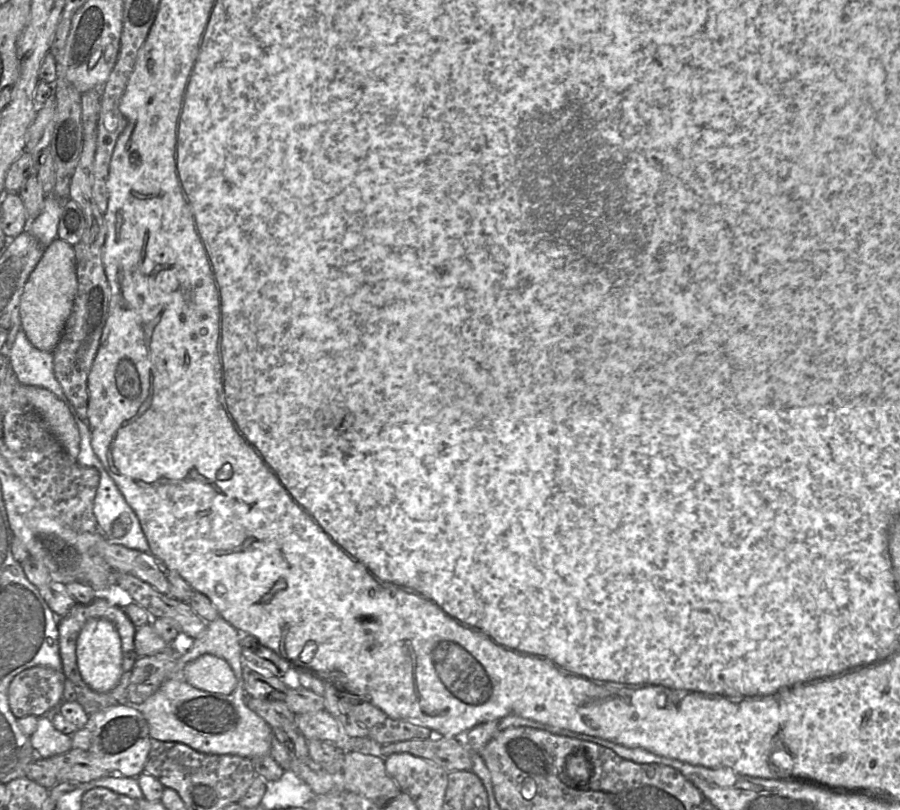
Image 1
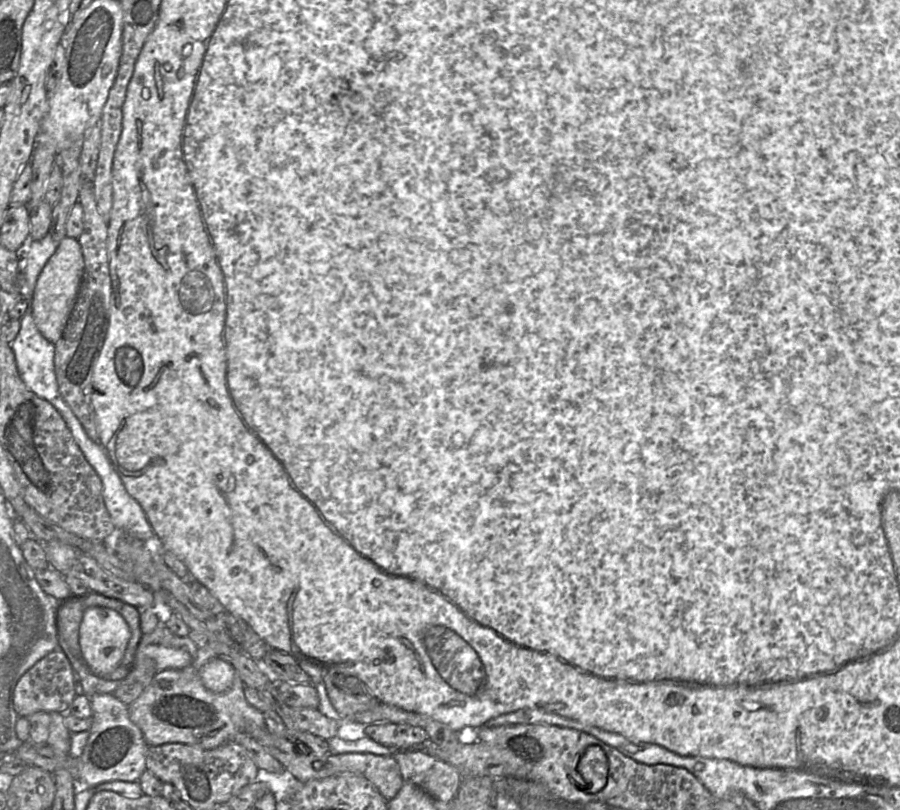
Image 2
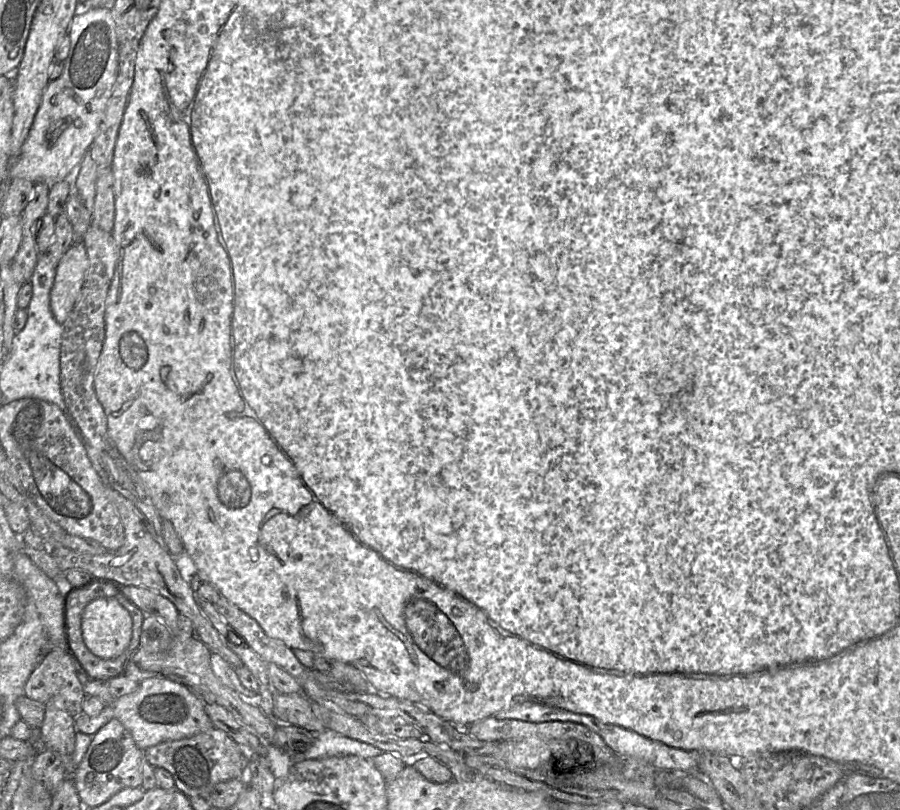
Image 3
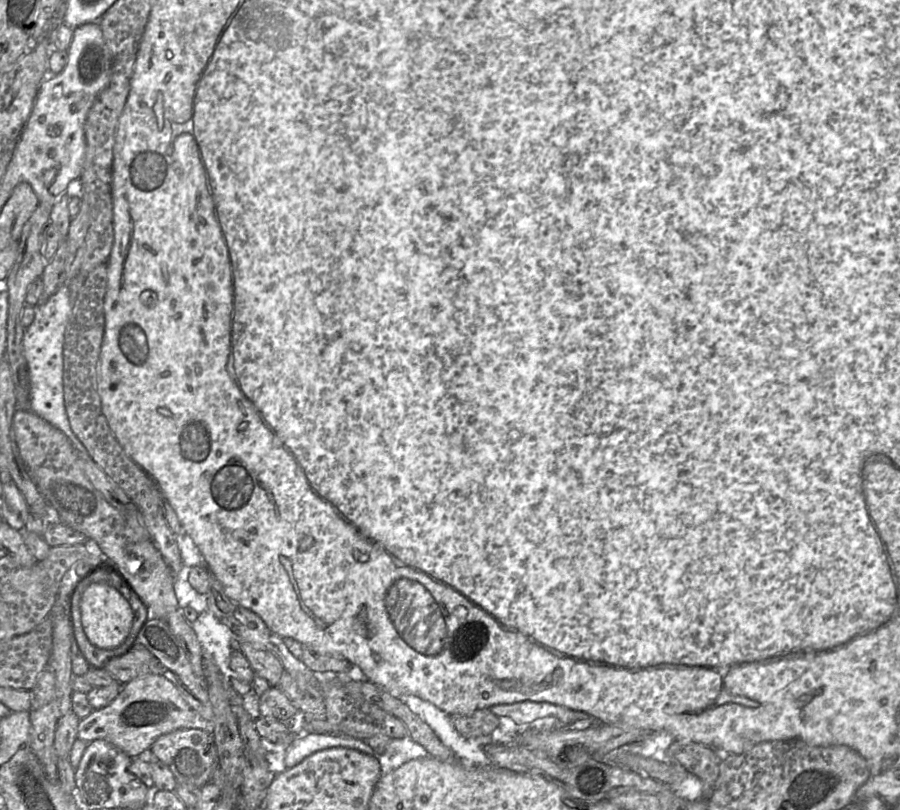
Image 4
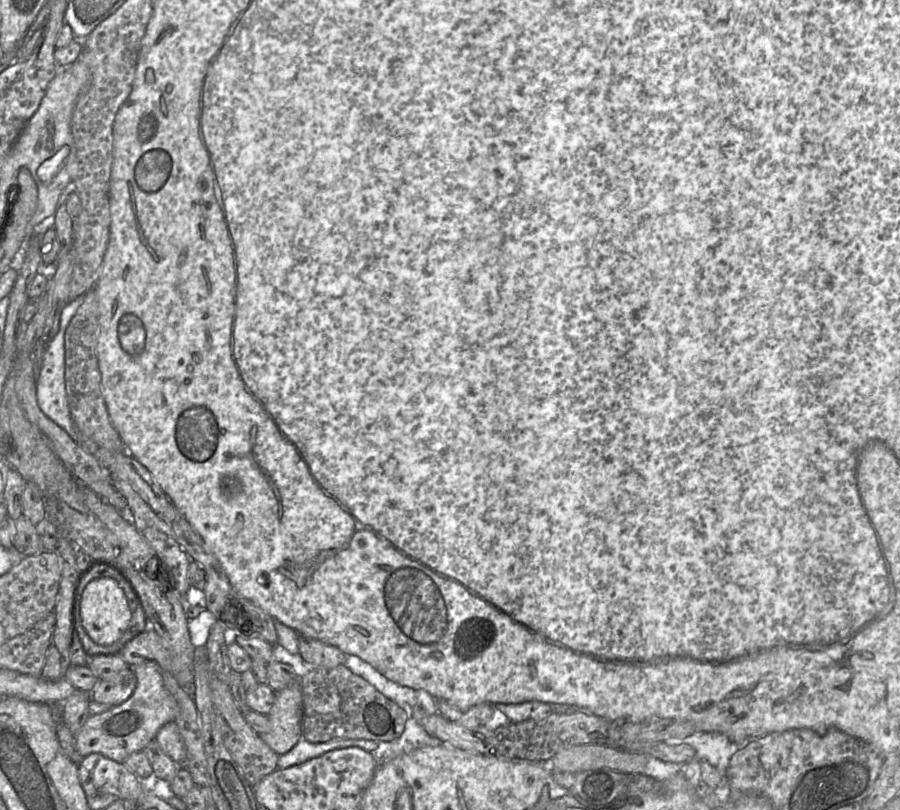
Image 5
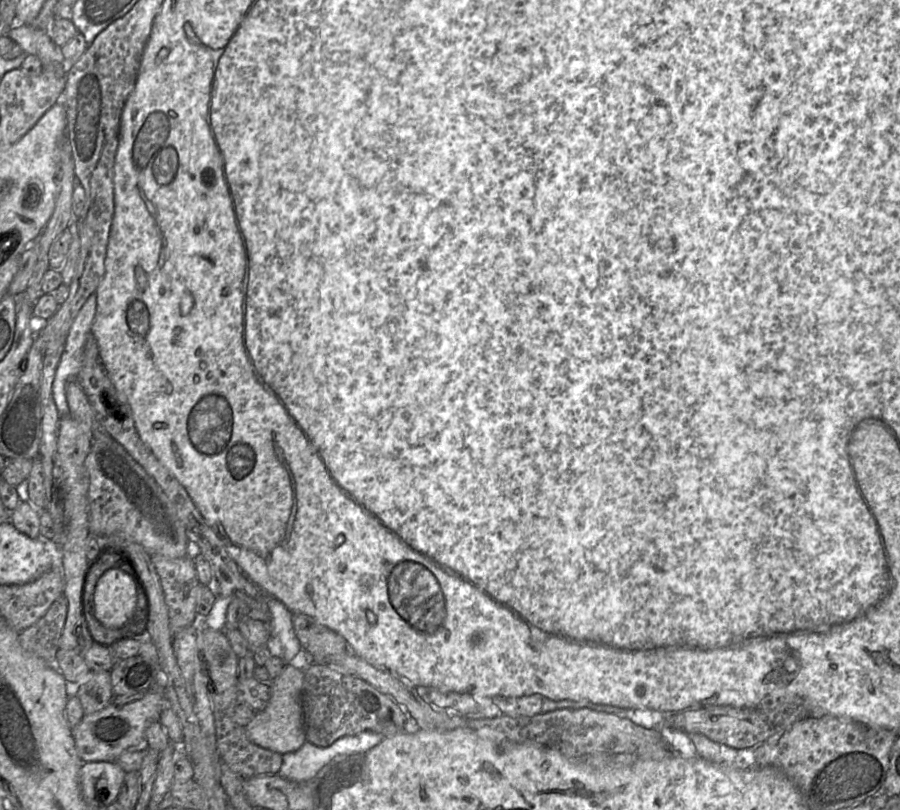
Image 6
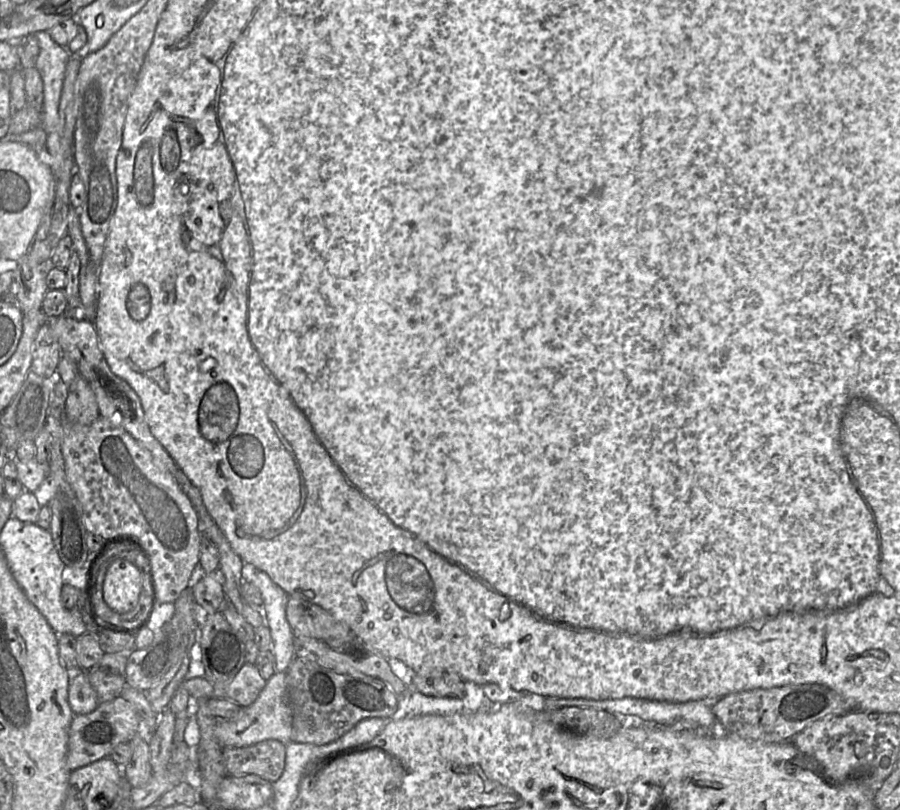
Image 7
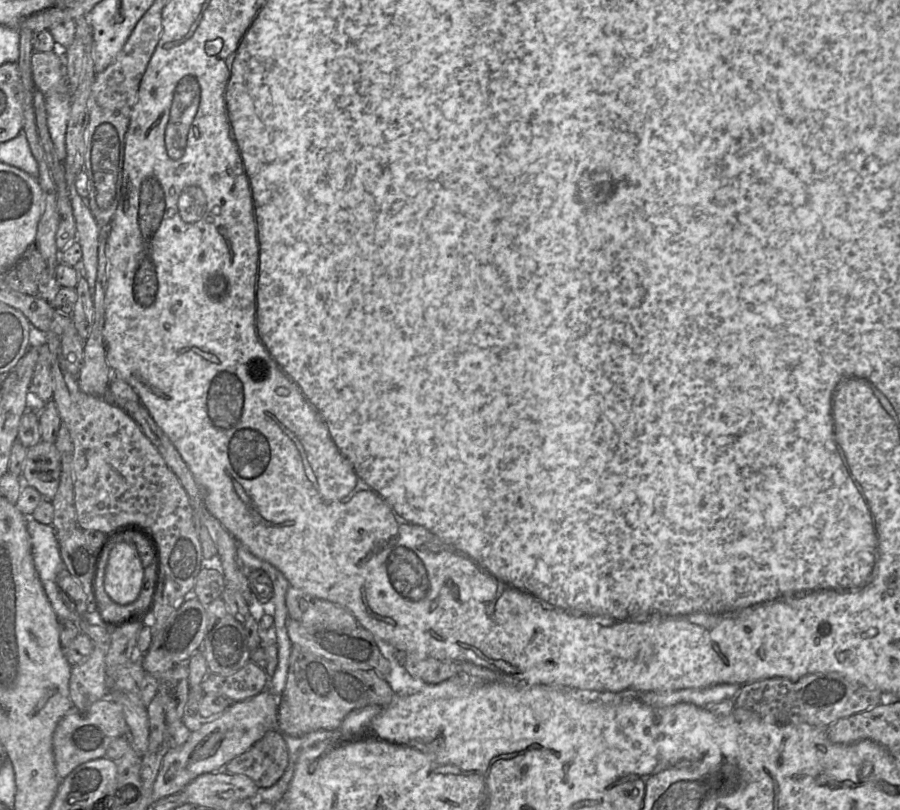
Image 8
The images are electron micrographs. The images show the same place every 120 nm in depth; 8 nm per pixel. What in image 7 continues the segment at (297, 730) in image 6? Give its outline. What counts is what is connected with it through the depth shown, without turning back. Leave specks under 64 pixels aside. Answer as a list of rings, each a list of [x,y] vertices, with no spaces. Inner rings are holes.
[[[286,671],[275,672],[252,704],[242,707],[234,719],[216,724],[214,736],[222,749],[250,746],[267,739],[275,739],[287,744],[292,741],[292,718],[286,688]]]

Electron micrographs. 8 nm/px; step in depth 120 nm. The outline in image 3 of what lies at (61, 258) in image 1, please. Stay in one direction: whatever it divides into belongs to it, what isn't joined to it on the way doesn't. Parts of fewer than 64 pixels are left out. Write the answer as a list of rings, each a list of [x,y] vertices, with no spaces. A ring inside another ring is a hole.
[[[75,242],[56,265],[50,291],[50,310],[59,324],[63,324],[79,296],[88,258],[82,242]]]

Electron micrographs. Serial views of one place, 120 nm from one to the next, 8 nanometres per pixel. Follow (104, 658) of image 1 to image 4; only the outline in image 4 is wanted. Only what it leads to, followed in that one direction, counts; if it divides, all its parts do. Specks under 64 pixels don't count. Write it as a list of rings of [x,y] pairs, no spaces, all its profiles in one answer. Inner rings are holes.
[[[94,580],[81,594],[81,624],[89,641],[102,649],[113,649],[121,645],[130,632],[133,611],[120,589],[108,580]]]

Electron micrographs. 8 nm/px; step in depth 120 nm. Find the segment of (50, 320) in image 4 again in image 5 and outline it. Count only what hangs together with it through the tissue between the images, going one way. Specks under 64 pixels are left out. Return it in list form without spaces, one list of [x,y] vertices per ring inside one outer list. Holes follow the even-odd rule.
[[[83,296],[70,302],[63,308],[60,318],[59,331],[47,344],[43,355],[43,362],[39,377],[36,380],[37,403],[40,410],[59,427],[65,430],[70,437],[73,436],[73,421],[70,416],[68,398],[65,385],[65,331],[75,315],[78,308],[83,303]]]

